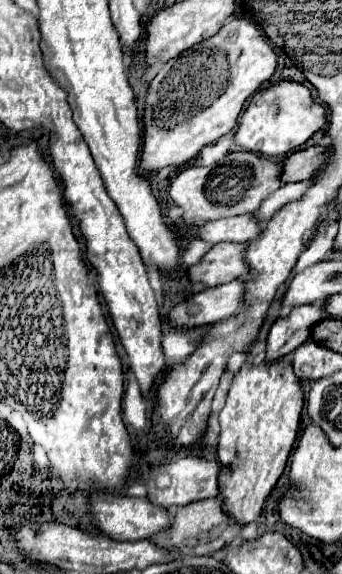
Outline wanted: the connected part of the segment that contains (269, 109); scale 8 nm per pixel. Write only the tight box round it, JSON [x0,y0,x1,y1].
[234,81,326,155]

